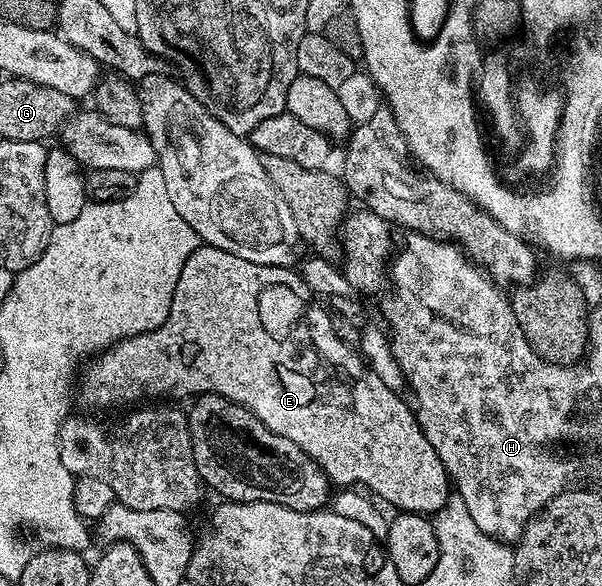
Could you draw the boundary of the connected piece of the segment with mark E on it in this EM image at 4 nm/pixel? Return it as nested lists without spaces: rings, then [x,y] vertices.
[[[200,245],[190,254],[188,261],[184,261],[184,269],[180,269],[180,277],[176,281],[176,289],[172,293],[172,309],[168,309],[168,317],[164,321],[164,325],[160,325],[148,333],[133,335],[130,339],[121,339],[119,343],[113,343],[105,351],[97,352],[85,364],[80,375],[82,399],[90,407],[122,407],[121,409],[126,409],[131,405],[141,404],[145,400],[142,399],[145,395],[159,395],[162,398],[159,400],[162,401],[182,401],[178,399],[187,398],[186,400],[189,400],[191,397],[200,395],[219,395],[232,400],[233,403],[239,403],[242,407],[247,407],[265,427],[272,429],[272,433],[280,433],[280,437],[288,437],[288,441],[296,441],[296,445],[300,445],[300,449],[304,449],[304,453],[308,453],[308,457],[312,457],[316,461],[316,465],[320,465],[322,472],[330,478],[331,484],[338,486],[339,483],[342,487],[354,487],[359,483],[360,486],[367,487],[372,494],[379,495],[384,502],[398,507],[394,509],[399,512],[433,516],[452,497],[452,480],[446,473],[445,465],[440,461],[436,449],[432,449],[411,404],[407,400],[406,404],[401,399],[403,396],[399,392],[384,385],[355,348],[344,345],[344,341],[340,341],[340,337],[336,337],[330,320],[331,312],[327,308],[325,311],[317,302],[321,303],[310,290],[310,286],[302,280],[302,276],[297,270],[290,267],[256,265],[252,261],[244,261],[244,257],[236,257],[224,249]]]

